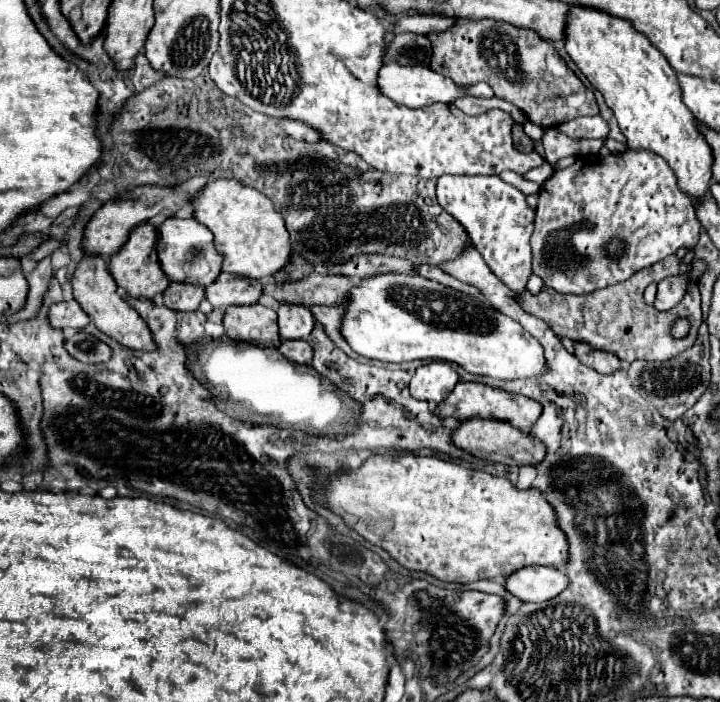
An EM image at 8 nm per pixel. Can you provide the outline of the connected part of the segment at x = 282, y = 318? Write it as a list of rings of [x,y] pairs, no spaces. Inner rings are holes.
[[[283,303],[277,309],[277,321],[279,321],[279,333],[283,339],[305,339],[315,325],[315,319],[311,311],[303,305],[291,305]]]

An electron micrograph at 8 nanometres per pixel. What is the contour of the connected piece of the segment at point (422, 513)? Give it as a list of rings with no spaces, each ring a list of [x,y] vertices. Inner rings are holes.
[[[371,455],[359,469],[331,475],[325,505],[341,515],[361,537],[391,553],[405,569],[427,571],[449,583],[473,583],[479,579],[507,577],[527,565],[563,569],[569,557],[567,535],[559,529],[555,509],[539,489],[517,489],[507,477],[465,469],[435,457]]]

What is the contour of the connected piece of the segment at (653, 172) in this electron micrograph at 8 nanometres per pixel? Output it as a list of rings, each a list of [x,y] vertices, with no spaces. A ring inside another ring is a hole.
[[[625,151],[607,157],[583,155],[567,167],[555,171],[539,189],[539,203],[535,209],[535,231],[531,235],[533,249],[533,273],[539,275],[545,287],[559,293],[585,295],[601,287],[627,281],[639,269],[655,265],[665,257],[673,255],[679,247],[691,249],[697,245],[701,235],[701,225],[691,199],[679,191],[677,179],[667,167],[667,163],[649,151]],[[567,179],[585,179],[567,189]],[[611,239],[625,243],[619,257],[609,257],[605,245]]]

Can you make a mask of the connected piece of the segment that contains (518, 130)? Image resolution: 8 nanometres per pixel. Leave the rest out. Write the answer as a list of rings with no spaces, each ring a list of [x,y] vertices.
[[[513,125],[513,141],[515,141],[515,145],[521,149],[521,151],[535,151],[535,143],[533,143],[533,139],[523,131],[523,127],[521,125]]]

